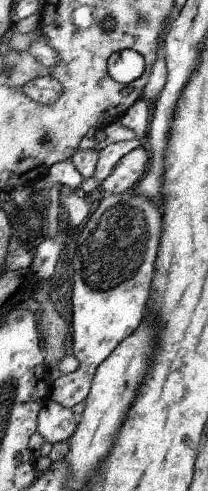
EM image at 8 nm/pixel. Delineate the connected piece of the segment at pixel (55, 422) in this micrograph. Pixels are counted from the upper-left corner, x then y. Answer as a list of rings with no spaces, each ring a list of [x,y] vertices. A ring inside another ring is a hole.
[[[50,400],[37,416],[37,431],[45,441],[54,445],[68,440],[75,433],[78,420],[70,408]]]

